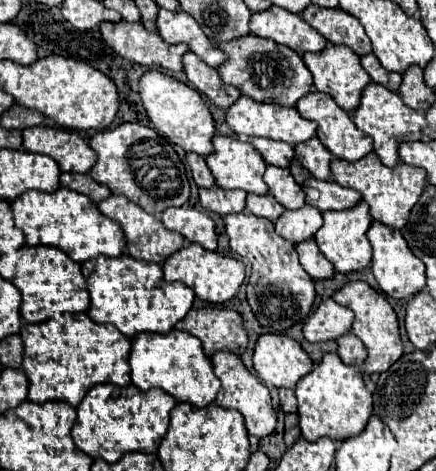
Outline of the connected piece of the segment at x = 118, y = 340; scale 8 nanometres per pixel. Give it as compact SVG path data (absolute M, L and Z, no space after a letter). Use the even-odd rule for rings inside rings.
M88 311L78 315L56 313L44 323L26 323L20 331L24 343L22 371L30 381L28 399L32 403L66 401L78 407L82 397L98 383L112 383L118 387L130 385L130 337L122 335L114 325L100 325L90 321Z

